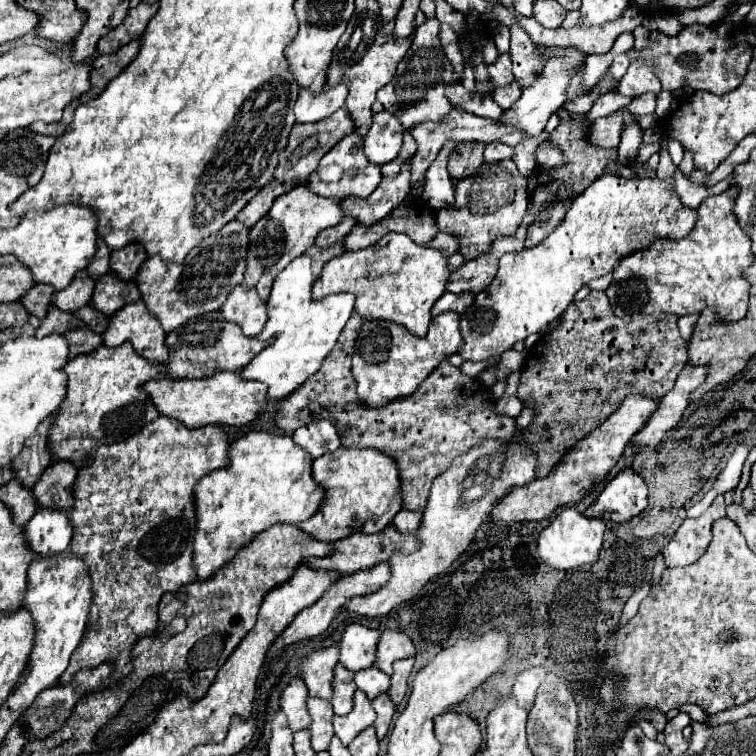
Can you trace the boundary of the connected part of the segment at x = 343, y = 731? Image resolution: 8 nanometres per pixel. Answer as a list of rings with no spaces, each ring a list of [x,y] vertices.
[[[358,689],[354,695],[354,711],[346,717],[334,717],[334,733],[344,745],[348,745],[358,733],[362,733],[374,723],[374,717],[376,713],[370,705],[370,699]]]

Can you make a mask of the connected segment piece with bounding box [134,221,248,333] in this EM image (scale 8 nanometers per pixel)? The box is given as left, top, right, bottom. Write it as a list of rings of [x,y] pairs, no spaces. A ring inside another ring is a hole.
[[[230,221],[216,235],[210,235],[192,249],[184,263],[164,263],[160,257],[146,259],[134,283],[138,285],[148,311],[158,319],[162,329],[170,333],[186,321],[222,307],[228,293],[244,279],[246,249],[248,229],[240,221]]]

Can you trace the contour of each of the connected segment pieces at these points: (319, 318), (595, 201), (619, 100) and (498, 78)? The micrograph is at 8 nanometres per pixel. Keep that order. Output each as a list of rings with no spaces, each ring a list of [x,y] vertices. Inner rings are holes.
[[[306,255],[296,257],[284,271],[280,271],[274,279],[272,293],[268,299],[268,321],[258,335],[258,339],[272,339],[274,343],[260,351],[242,371],[240,375],[250,381],[260,381],[268,385],[266,401],[278,401],[294,393],[300,385],[304,385],[322,365],[322,361],[334,349],[346,321],[354,311],[354,295],[338,293],[328,295],[320,301],[312,299],[312,271],[310,259]]]
[[[602,175],[582,195],[578,195],[568,209],[564,221],[536,247],[524,249],[522,253],[504,255],[500,259],[498,275],[492,279],[488,289],[476,295],[472,307],[460,315],[460,331],[464,335],[464,349],[460,349],[466,361],[488,361],[490,357],[502,355],[512,349],[518,341],[528,335],[542,331],[548,323],[564,313],[572,303],[576,291],[590,279],[610,273],[620,259],[650,247],[656,239],[682,239],[686,237],[696,221],[696,209],[684,207],[674,191],[674,179],[624,179],[616,175]]]
[[[607,93],[594,103],[592,109],[587,113],[586,119],[595,120],[608,116],[621,107],[627,107],[632,99],[632,97],[623,96],[620,93]]]
[[[498,53],[498,59],[492,65],[488,65],[488,75],[490,75],[490,81],[494,83],[494,87],[512,83],[514,77],[512,77],[510,55],[508,53]]]

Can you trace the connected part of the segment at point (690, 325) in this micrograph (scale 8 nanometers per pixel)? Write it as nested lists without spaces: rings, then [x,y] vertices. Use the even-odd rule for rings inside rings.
[[[694,313],[694,315],[686,315],[686,317],[680,317],[680,319],[678,319],[680,333],[682,333],[682,337],[684,337],[686,341],[688,341],[688,339],[690,339],[690,335],[692,335],[692,329],[694,329],[696,319],[698,319],[698,315],[696,315],[696,313]]]

